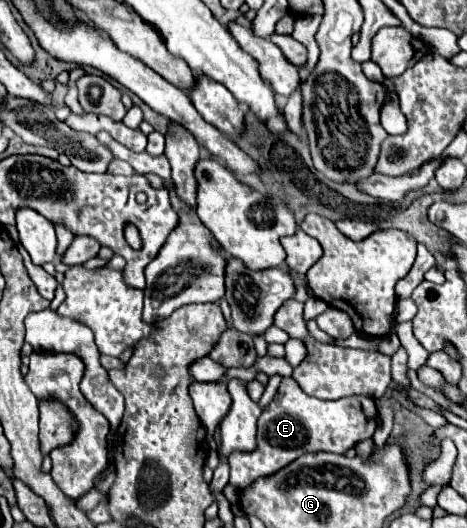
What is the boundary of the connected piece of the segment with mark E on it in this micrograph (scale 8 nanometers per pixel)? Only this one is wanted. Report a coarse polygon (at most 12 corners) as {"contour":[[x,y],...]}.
{"contour":[[282,378],[256,448],[228,456],[242,488],[306,452],[372,438],[372,398],[318,400]]}

